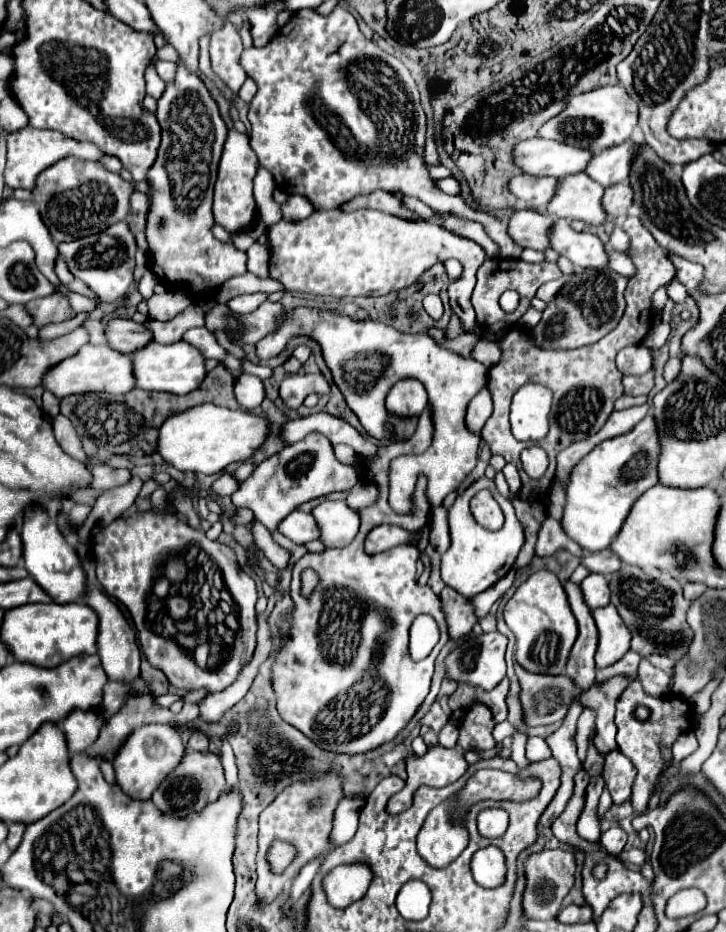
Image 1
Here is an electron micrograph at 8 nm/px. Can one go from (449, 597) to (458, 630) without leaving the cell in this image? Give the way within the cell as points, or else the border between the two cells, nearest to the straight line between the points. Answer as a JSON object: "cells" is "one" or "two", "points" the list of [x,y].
{"cells":"one","points":[[455,614]]}

